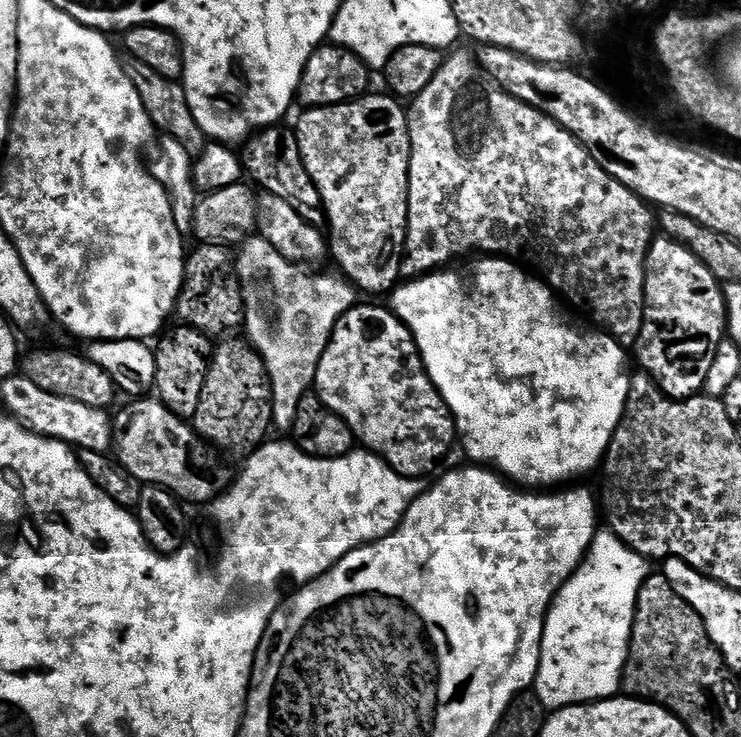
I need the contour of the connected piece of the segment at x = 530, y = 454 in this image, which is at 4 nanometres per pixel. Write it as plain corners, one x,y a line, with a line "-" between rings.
508,258
480,259
484,260
478,261
473,266
472,272
433,270
392,288
390,310
409,330
412,331
413,328
416,328
412,336
414,339
420,336
416,349
420,351
420,358
424,361
424,371
428,373
432,385
439,392
448,392
448,397
444,401
452,412
457,433
461,437
464,435
464,444
468,447
469,454
476,459
473,461
492,462
488,460
497,460
497,465
500,466
522,461
522,464
532,464
532,468
540,468
540,464
548,464
548,468
540,468
540,472
556,472
556,478
565,476
587,464
588,458
592,458
588,456
605,453
606,448
602,444
602,438
611,440
612,435
616,432
616,427
620,424
620,419
624,416
628,396
632,393
633,377
628,376
627,370
624,369
624,352
620,349
623,348
621,341
615,338
592,341
590,337
583,336
574,325
567,324
560,317
559,310
556,309
557,297
552,289
544,283
543,279
525,271
519,263

